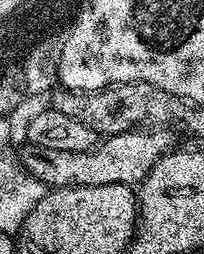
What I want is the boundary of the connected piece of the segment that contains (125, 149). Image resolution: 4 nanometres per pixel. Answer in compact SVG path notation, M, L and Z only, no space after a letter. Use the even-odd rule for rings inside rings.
M141 128L103 137L88 152L60 152L53 148L27 145L20 156L21 165L30 177L40 180L47 188L60 186L99 186L100 184L141 183L155 164L172 149L171 131L166 128Z

